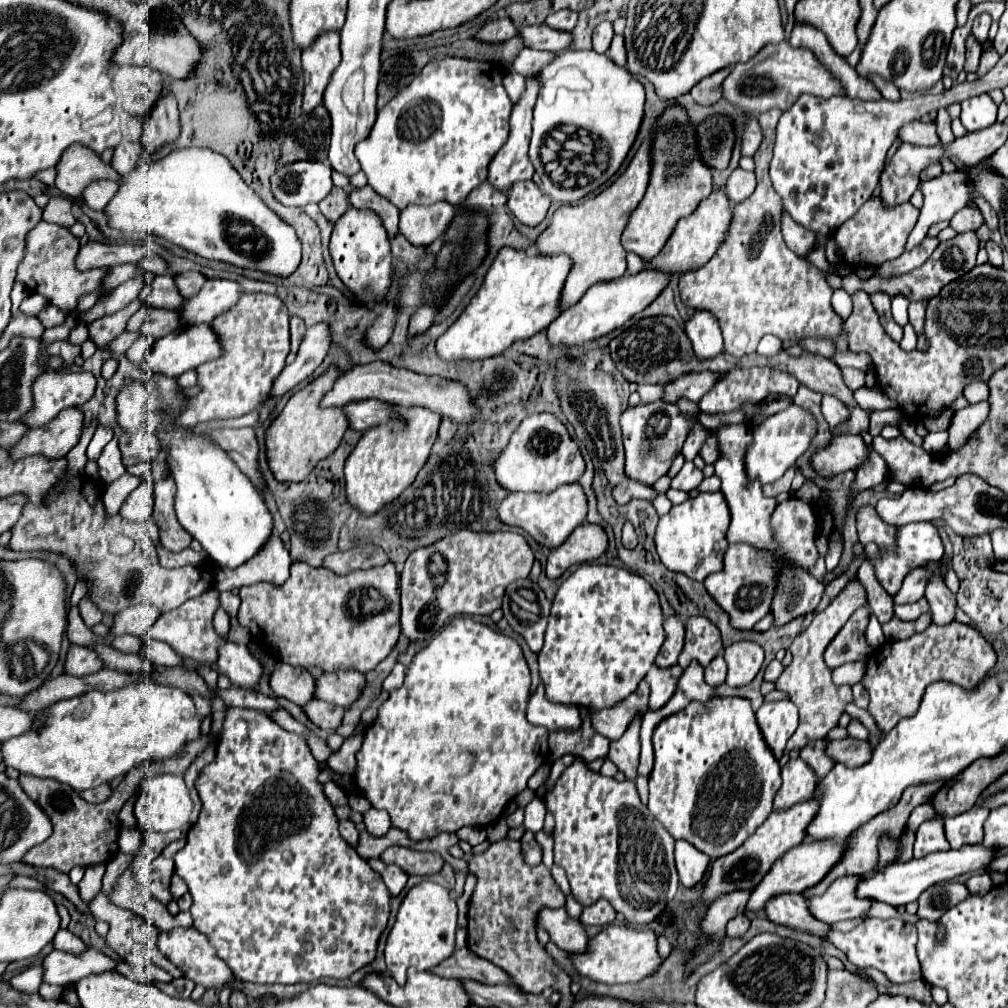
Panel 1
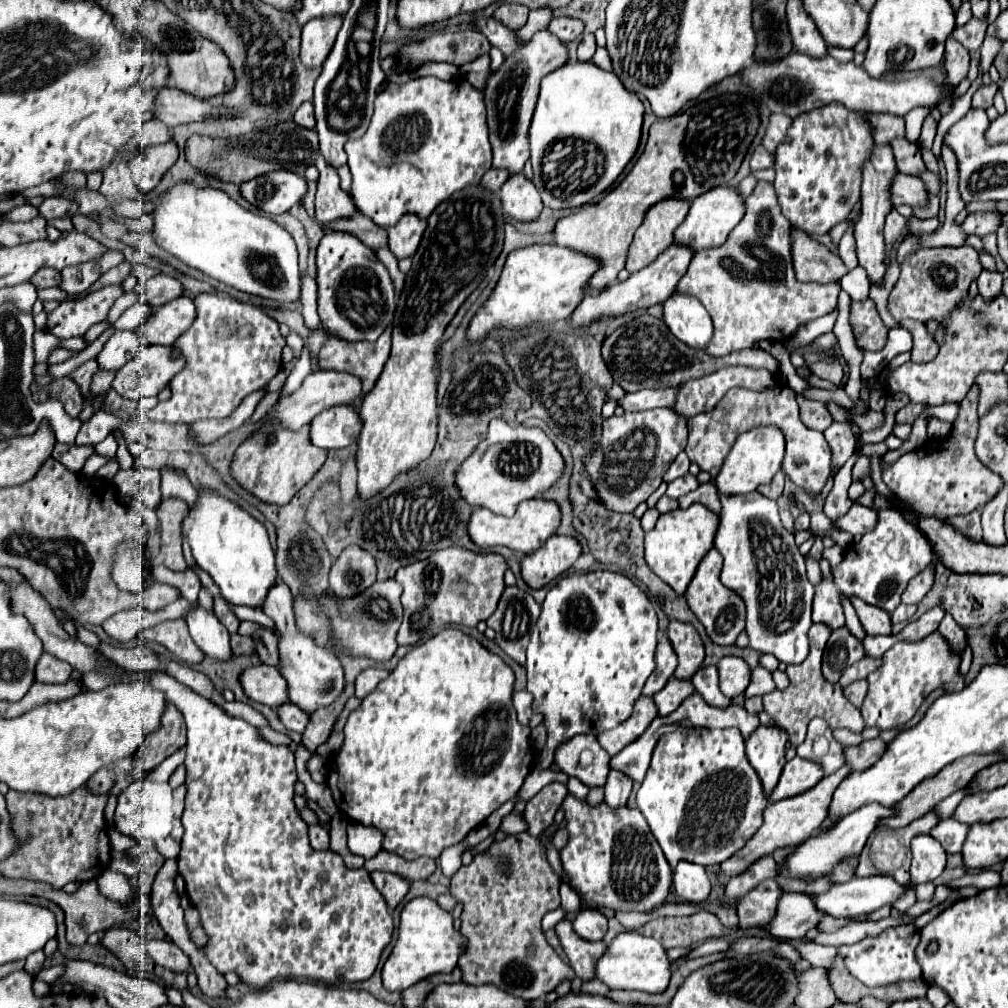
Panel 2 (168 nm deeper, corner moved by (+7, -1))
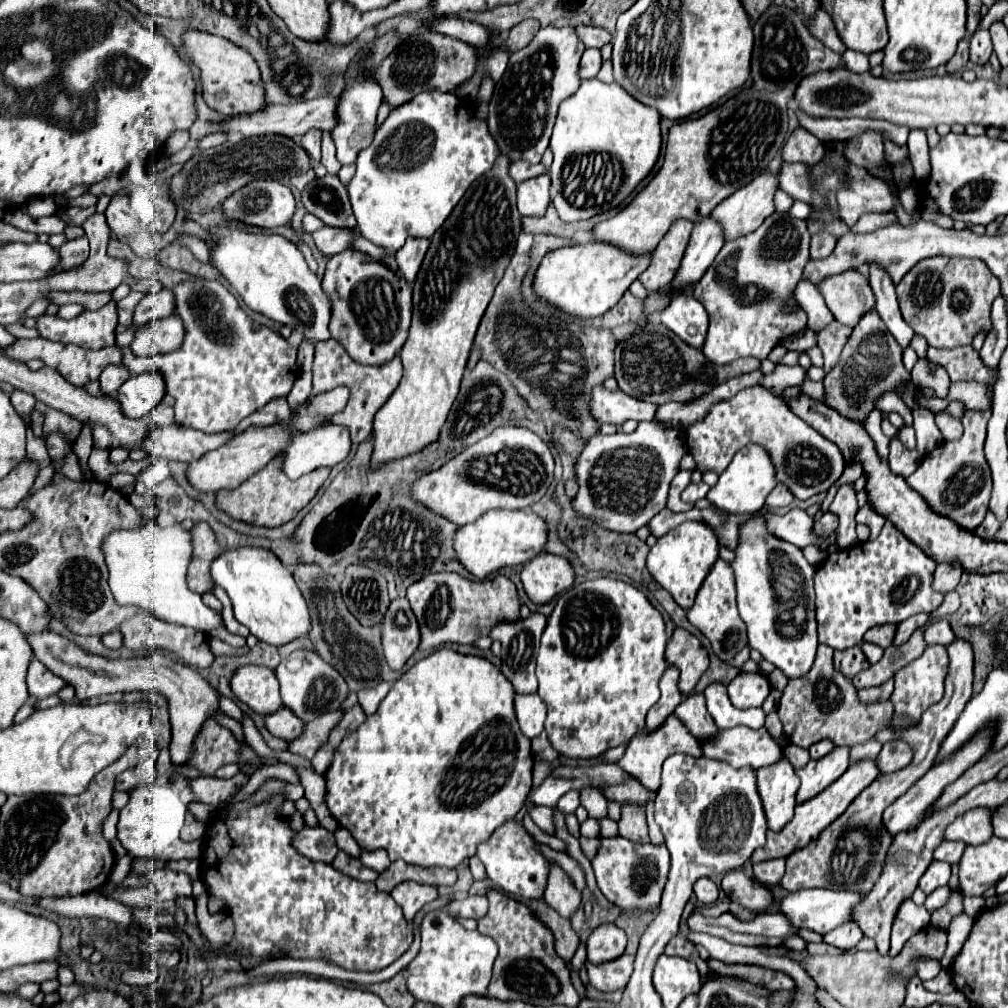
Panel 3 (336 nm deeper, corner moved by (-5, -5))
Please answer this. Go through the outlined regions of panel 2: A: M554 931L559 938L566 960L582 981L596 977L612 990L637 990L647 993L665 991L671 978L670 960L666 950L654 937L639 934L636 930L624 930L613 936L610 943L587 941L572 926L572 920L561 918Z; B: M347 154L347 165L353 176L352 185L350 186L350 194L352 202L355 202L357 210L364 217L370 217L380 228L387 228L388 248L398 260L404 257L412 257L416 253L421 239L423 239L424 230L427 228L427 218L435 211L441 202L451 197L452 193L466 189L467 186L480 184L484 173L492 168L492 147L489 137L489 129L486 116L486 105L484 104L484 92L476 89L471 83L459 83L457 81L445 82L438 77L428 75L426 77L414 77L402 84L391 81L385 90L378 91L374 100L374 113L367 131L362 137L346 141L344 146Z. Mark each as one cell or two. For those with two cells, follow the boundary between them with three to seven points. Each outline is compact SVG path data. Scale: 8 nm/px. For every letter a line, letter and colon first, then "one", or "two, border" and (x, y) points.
A: two, border (608, 944), (595, 962), (594, 976)
B: two, border (426, 219), (424, 217), (420, 218), (414, 212), (407, 212), (387, 228)

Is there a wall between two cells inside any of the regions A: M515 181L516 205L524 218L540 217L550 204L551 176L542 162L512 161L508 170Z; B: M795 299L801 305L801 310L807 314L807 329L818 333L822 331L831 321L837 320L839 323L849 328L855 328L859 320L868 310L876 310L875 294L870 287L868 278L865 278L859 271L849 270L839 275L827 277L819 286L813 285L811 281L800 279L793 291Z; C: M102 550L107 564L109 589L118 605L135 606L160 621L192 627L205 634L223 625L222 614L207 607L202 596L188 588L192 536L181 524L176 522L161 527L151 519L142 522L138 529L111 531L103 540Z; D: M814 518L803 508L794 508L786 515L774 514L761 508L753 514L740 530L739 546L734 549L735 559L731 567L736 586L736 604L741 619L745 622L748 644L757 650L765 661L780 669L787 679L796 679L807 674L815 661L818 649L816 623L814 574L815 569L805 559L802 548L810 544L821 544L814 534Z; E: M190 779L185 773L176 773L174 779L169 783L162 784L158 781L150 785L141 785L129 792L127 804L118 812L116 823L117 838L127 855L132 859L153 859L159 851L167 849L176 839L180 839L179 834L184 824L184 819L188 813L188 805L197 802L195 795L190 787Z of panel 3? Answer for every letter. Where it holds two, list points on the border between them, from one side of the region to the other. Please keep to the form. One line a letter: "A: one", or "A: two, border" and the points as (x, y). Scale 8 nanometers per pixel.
A: two, border (546, 171), (531, 178), (517, 184)
B: two, border (817, 286), (816, 288), (823, 297), (825, 305), (835, 319)
C: one
D: two, border (766, 510), (763, 513), (763, 523), (766, 531), (778, 539), (785, 540), (801, 548)
E: one

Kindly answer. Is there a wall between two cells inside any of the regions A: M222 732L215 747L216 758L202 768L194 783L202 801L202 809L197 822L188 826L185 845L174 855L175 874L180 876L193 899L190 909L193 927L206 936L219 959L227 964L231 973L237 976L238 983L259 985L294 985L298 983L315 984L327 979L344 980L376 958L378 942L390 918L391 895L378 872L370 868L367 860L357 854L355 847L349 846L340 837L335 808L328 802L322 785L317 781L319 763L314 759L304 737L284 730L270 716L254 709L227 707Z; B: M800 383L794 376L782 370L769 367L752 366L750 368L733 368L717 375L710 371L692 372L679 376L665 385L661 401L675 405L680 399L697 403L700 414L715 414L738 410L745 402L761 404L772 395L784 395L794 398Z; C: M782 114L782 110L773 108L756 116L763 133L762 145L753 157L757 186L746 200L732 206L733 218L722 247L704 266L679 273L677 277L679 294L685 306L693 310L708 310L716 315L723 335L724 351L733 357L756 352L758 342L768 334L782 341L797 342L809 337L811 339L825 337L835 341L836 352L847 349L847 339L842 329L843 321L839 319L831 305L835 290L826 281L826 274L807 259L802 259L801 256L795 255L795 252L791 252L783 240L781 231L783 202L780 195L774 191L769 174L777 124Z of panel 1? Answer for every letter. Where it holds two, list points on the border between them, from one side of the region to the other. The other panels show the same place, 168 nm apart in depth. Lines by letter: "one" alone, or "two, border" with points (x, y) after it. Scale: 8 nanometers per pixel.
A: one
B: two, border (719, 375), (710, 389), (697, 402)
C: one

